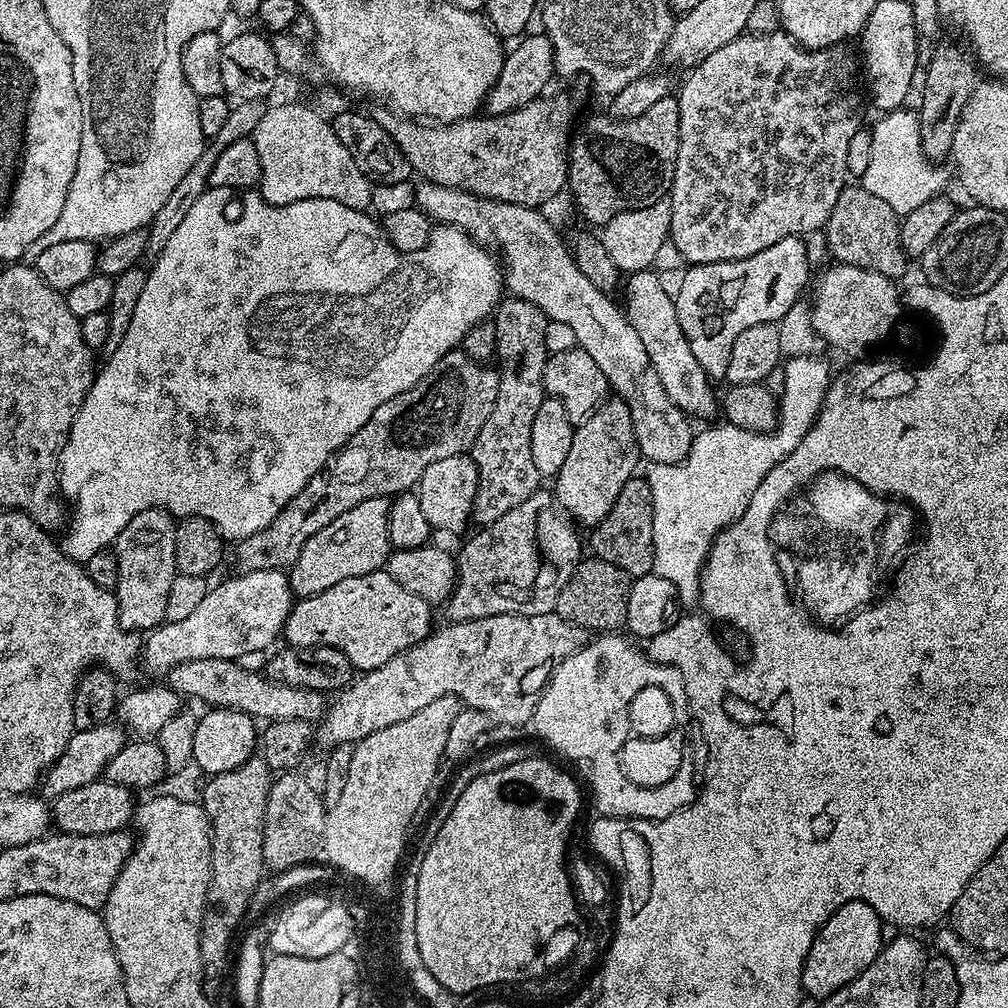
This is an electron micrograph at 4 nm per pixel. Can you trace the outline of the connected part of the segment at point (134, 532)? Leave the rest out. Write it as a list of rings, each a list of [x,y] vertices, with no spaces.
[[[163,508],[140,511],[116,539],[118,582],[114,589],[119,606],[119,624],[125,631],[146,632],[162,624],[166,599],[176,571],[176,520]]]

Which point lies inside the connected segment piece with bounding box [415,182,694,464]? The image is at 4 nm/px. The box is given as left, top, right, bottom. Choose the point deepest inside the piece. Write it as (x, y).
(540, 269)

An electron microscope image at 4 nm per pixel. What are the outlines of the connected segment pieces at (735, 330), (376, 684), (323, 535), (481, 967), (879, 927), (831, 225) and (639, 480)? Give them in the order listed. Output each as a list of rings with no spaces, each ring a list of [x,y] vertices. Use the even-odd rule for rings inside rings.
[[[798,236],[782,238],[782,242],[774,242],[774,246],[766,246],[766,250],[762,250],[762,254],[754,254],[750,258],[731,260],[730,262],[693,264],[679,277],[679,279],[681,278],[680,289],[675,289],[674,292],[678,322],[682,326],[682,334],[686,334],[686,342],[690,342],[690,350],[694,350],[694,358],[698,358],[698,366],[702,366],[702,370],[707,374],[709,380],[719,382],[719,380],[723,381],[725,379],[726,366],[730,366],[730,349],[734,346],[734,338],[738,338],[738,334],[742,334],[742,330],[759,324],[776,324],[801,299],[800,295],[803,294],[804,287],[808,284],[808,248],[804,244],[807,243]]]
[[[555,612],[537,616],[511,616],[498,614],[481,620],[458,620],[445,623],[445,628],[433,631],[425,640],[399,652],[390,662],[374,670],[357,675],[347,688],[327,705],[318,721],[314,740],[324,750],[331,750],[343,744],[355,745],[362,738],[374,734],[374,730],[386,730],[394,722],[403,722],[410,714],[418,714],[422,706],[430,706],[434,698],[456,696],[465,708],[473,708],[490,716],[498,725],[525,724],[531,721],[540,701],[540,693],[552,677],[552,671],[570,654],[583,648],[590,639],[585,628],[566,622]]]
[[[387,496],[366,498],[366,502],[358,502],[354,510],[346,510],[346,514],[334,518],[330,526],[322,526],[314,538],[302,546],[296,561],[290,569],[292,591],[303,598],[322,594],[322,590],[330,590],[330,586],[338,586],[345,578],[358,578],[362,574],[381,571],[388,563],[390,545],[388,542],[388,506]]]
[[[533,754],[514,762],[510,766],[502,766],[502,770],[494,770],[490,774],[482,774],[458,794],[458,798],[451,801],[452,809],[448,817],[440,824],[436,837],[428,844],[424,857],[420,860],[420,869],[414,872],[417,890],[417,936],[418,954],[422,954],[422,962],[446,990],[454,994],[466,994],[470,990],[478,990],[482,986],[495,981],[512,984],[515,979],[525,979],[526,974],[540,972],[541,968],[554,966],[564,957],[564,951],[569,949],[574,938],[572,930],[571,901],[564,869],[564,851],[566,850],[566,834],[577,822],[580,812],[580,788],[572,781],[568,772],[563,772],[556,764],[548,760],[539,760],[539,755]]]
[[[846,902],[846,906],[834,910],[834,914],[830,914],[828,921],[818,930],[810,946],[810,954],[804,959],[800,979],[803,991],[822,1001],[854,982],[854,978],[858,978],[858,974],[862,974],[862,970],[866,970],[866,966],[878,958],[880,949],[886,943],[884,931],[886,928],[880,915],[866,902]]]
[[[845,186],[838,194],[834,210],[830,210],[830,218],[822,229],[822,236],[828,239],[833,261],[858,266],[862,270],[874,270],[883,276],[900,278],[910,267],[908,255],[902,250],[900,222],[901,217],[897,212],[887,202],[882,202],[882,198],[878,198],[871,187]]]
[[[637,474],[629,478],[618,494],[618,502],[610,506],[610,514],[591,529],[595,559],[610,562],[618,570],[626,570],[630,577],[645,576],[654,566],[654,494],[650,494],[647,475]]]

